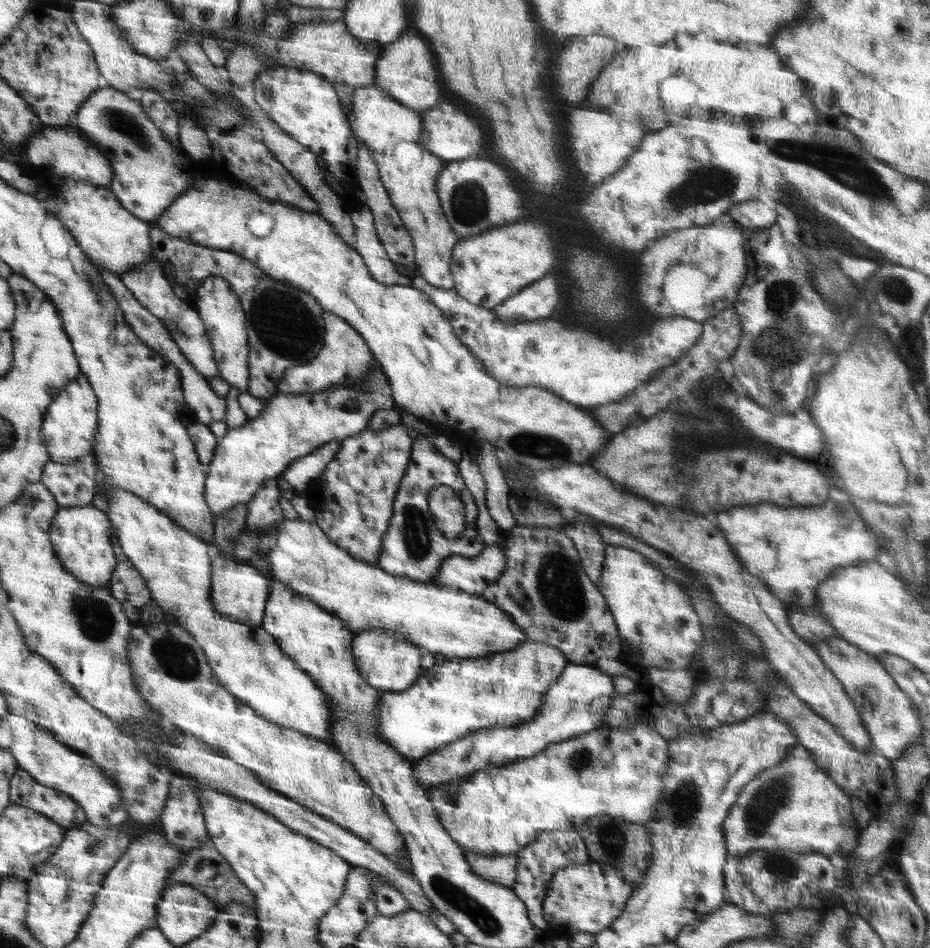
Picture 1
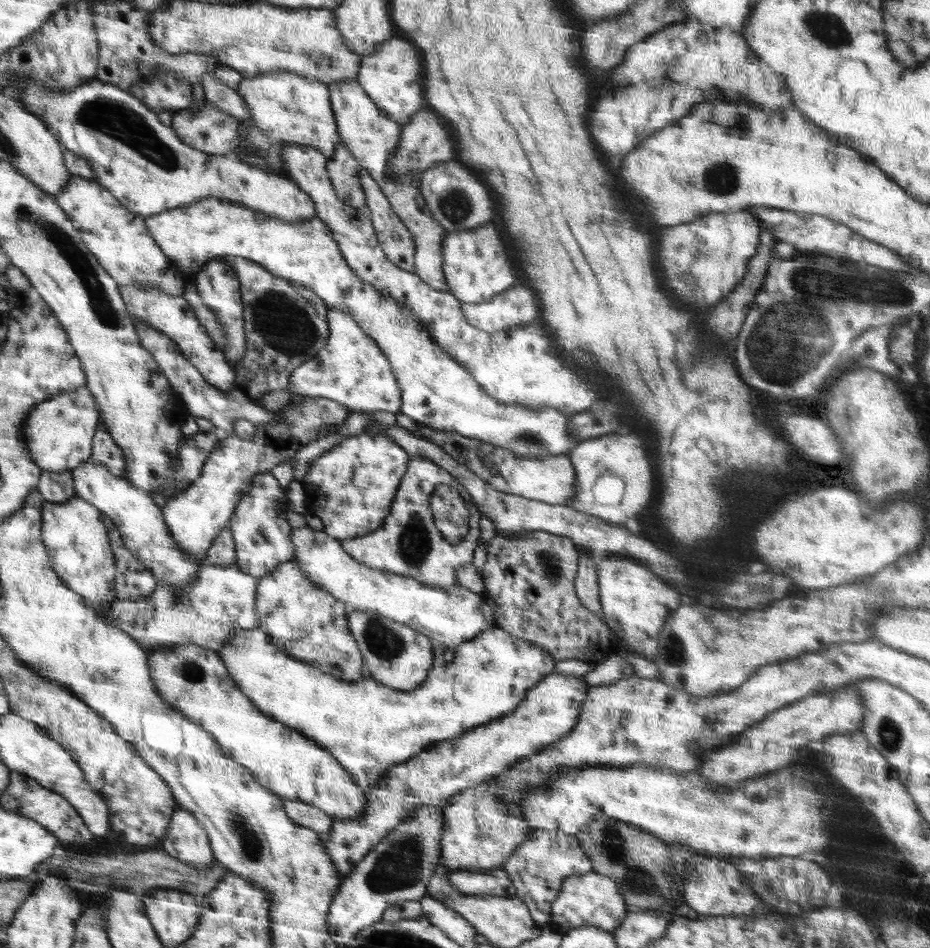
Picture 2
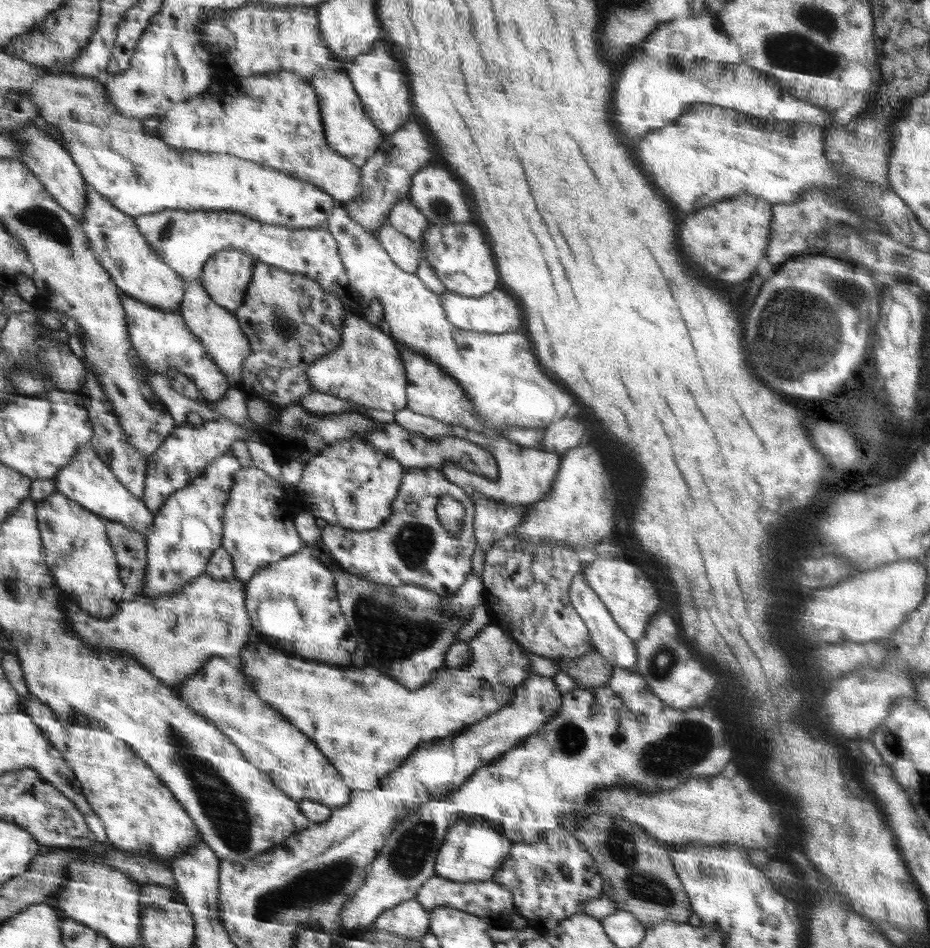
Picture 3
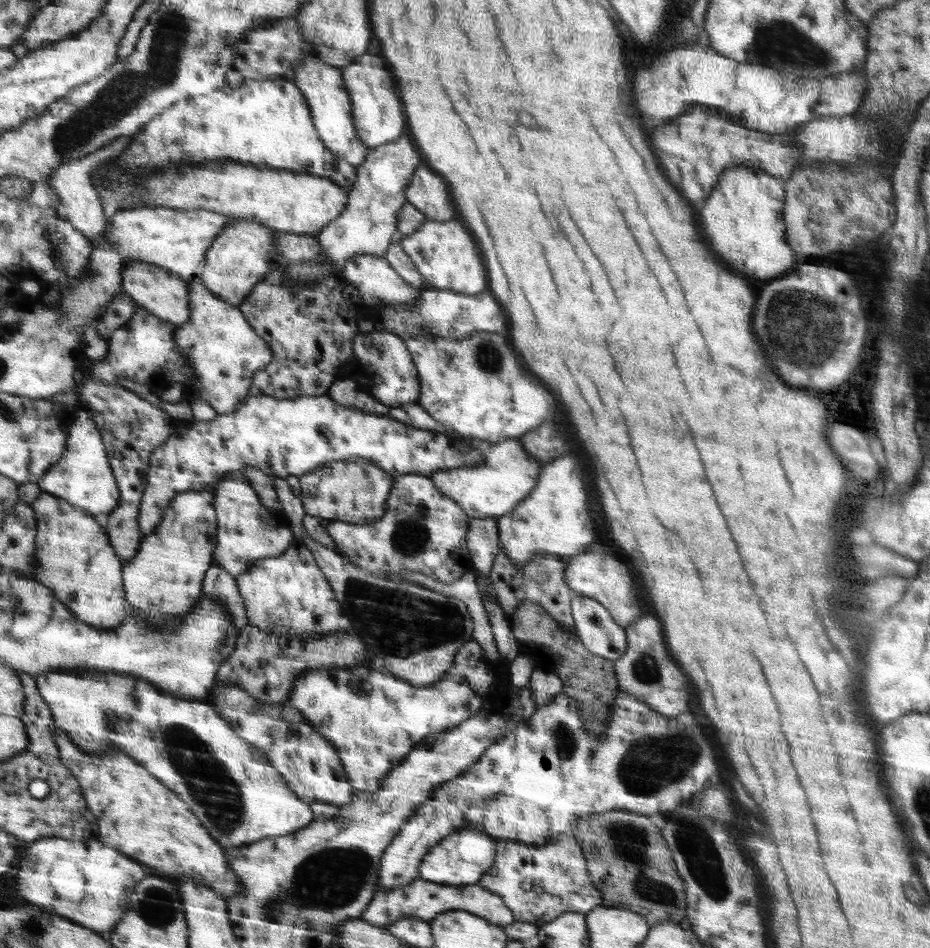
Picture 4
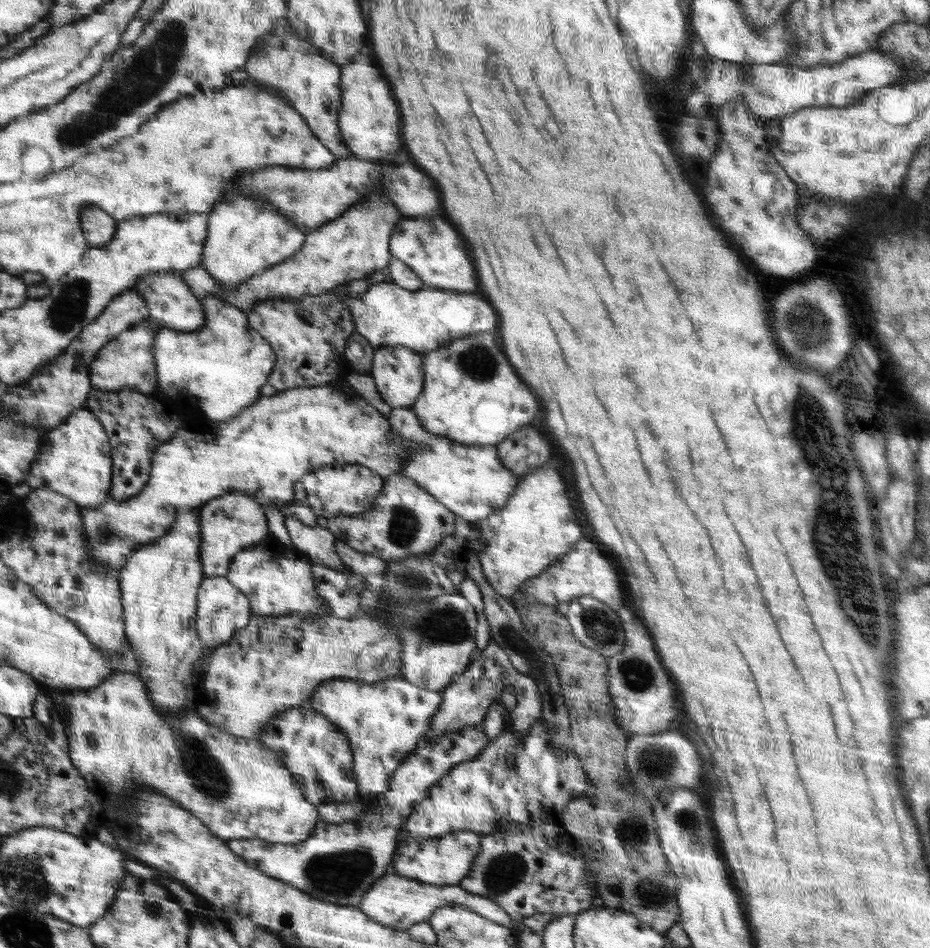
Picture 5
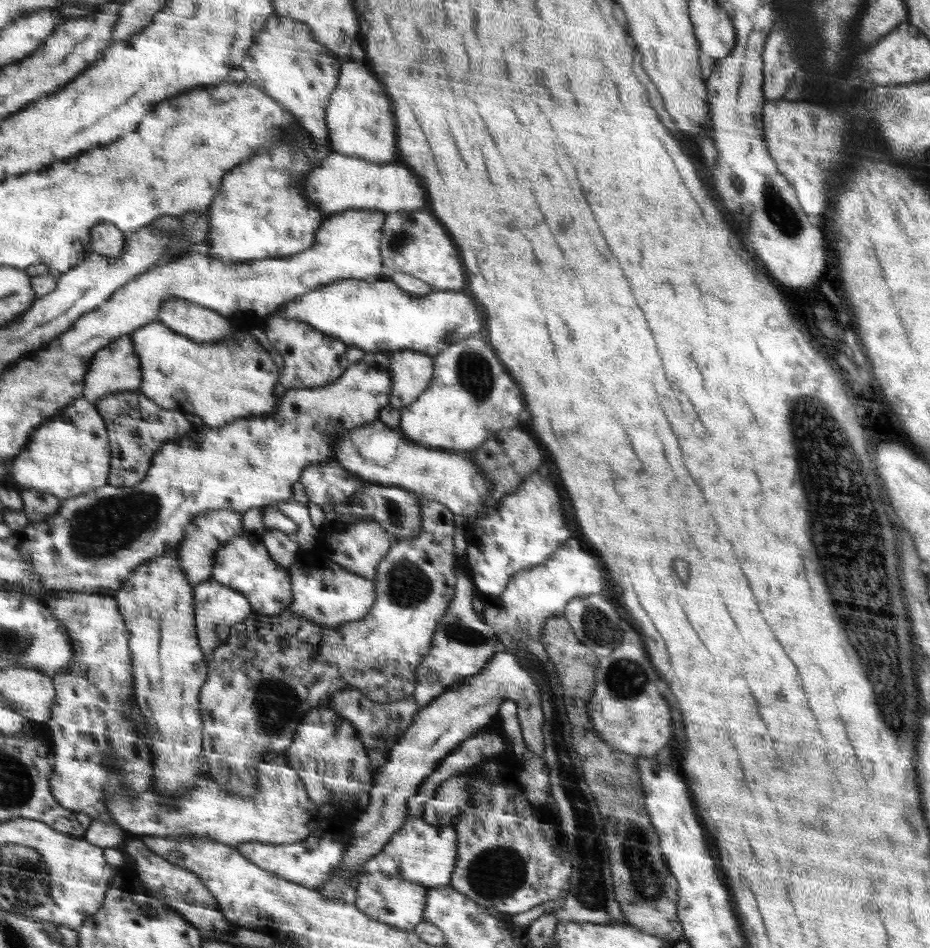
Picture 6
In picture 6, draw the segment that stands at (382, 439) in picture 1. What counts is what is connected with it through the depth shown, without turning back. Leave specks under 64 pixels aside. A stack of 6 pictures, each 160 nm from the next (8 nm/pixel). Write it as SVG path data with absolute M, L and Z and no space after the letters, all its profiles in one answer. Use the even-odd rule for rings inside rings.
M335 461L310 465L301 475L309 502L320 506L345 505L368 481L348 472Z

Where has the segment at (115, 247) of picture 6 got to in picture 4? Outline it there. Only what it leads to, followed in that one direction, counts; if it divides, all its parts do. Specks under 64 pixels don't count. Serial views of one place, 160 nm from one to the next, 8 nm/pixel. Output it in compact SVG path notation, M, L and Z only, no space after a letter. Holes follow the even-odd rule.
M133 135L120 136L114 142L102 147L100 151L86 155L81 160L70 161L70 163L58 166L58 169L46 180L46 183L56 192L58 200L60 200L60 210L65 219L74 226L74 229L82 233L84 237L88 237L94 242L102 237L102 233L104 233L108 222L106 222L105 206L101 201L97 189L94 188L90 174L100 170L100 166L106 165L108 160L112 159L116 154L122 155L125 148L130 144Z

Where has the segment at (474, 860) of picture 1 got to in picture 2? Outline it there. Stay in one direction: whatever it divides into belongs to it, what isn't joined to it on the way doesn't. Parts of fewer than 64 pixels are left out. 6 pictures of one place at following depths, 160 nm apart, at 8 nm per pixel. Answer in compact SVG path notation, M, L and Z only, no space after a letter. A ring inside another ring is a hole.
M505 866L487 870L456 870L449 872L449 882L460 894L491 894L492 896L515 896L513 881Z

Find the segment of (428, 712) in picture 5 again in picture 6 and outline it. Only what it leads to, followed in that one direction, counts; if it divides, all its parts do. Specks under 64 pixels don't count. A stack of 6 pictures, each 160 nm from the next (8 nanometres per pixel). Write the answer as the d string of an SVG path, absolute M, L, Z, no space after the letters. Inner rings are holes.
M358 689L339 690L331 696L330 703L326 708L332 712L338 713L346 720L350 721L358 728L359 736L363 740L363 744L367 750L367 755L370 756L372 776L375 778L378 774L377 768L385 765L388 762L388 754L392 750L402 735L408 731L413 723L413 716L419 712L418 702L413 696L396 700L396 703L374 703L365 693Z

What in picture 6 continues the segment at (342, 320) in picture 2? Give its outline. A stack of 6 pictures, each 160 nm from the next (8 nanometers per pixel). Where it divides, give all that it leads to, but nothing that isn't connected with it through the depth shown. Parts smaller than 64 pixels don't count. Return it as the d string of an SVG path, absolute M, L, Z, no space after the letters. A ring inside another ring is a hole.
M390 351L389 364L391 374L390 405L397 409L408 407L429 388L434 379L434 358L420 351Z

